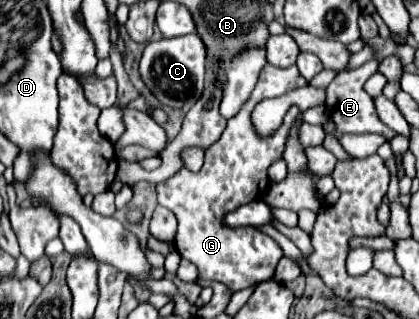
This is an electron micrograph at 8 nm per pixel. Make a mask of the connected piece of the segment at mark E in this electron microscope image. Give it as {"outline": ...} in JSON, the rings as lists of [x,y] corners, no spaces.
{"outline":[[[371,59],[357,69],[347,69],[343,73],[337,73],[337,77],[327,87],[325,105],[327,105],[327,111],[329,111],[329,119],[335,123],[337,133],[381,133],[387,139],[393,137],[393,131],[389,127],[385,127],[381,123],[381,119],[377,117],[373,97],[367,95],[367,91],[363,89],[365,81],[377,71],[377,67],[379,67],[379,61]]]}

